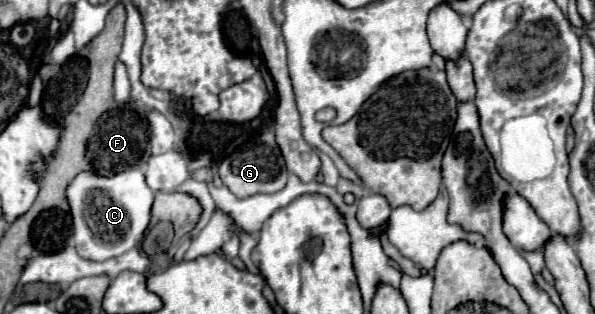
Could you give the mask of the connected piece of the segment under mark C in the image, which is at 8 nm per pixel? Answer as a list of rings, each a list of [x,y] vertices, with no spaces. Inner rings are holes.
[[[129,168],[111,176],[95,170],[79,172],[65,190],[71,218],[75,248],[85,260],[109,260],[137,246],[151,220],[155,192],[147,186],[141,168]]]

